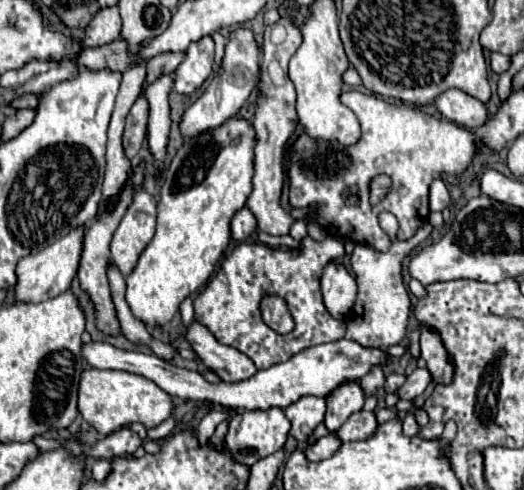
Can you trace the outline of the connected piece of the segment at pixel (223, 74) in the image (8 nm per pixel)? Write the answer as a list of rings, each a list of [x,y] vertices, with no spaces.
[[[238,27],[230,33],[230,37],[226,39],[226,49],[224,49],[224,59],[218,65],[208,89],[204,91],[204,95],[200,95],[200,99],[196,103],[192,103],[180,123],[182,135],[198,135],[206,129],[214,129],[218,125],[222,125],[222,121],[226,121],[228,117],[236,115],[240,111],[240,107],[246,103],[246,99],[250,97],[252,89],[258,83],[258,71],[260,71],[260,45],[252,33],[252,29],[246,27]]]

